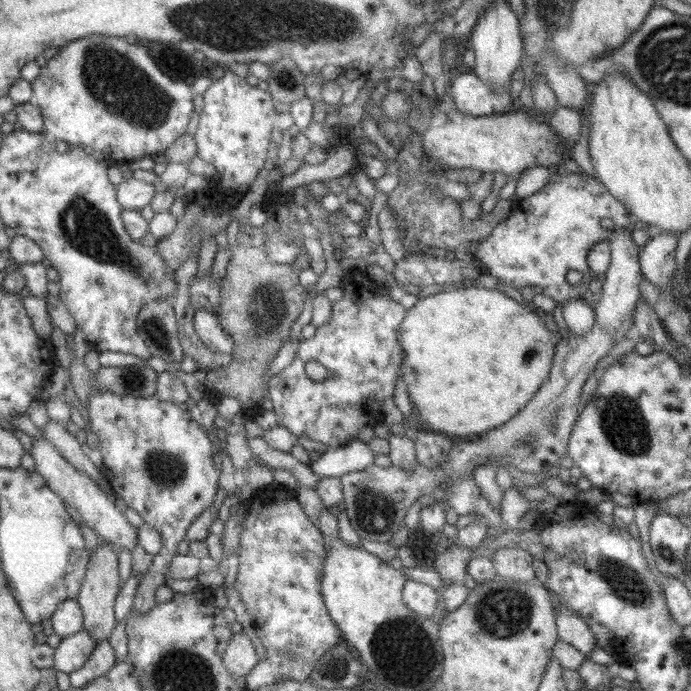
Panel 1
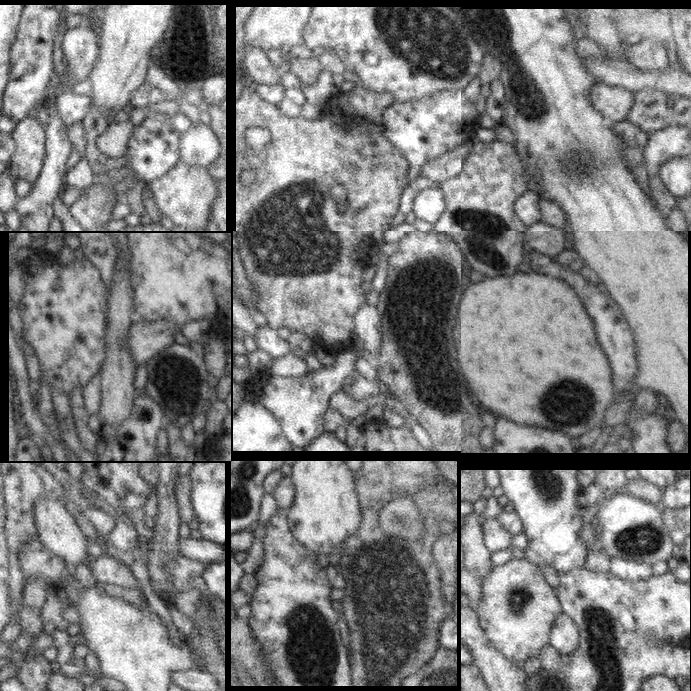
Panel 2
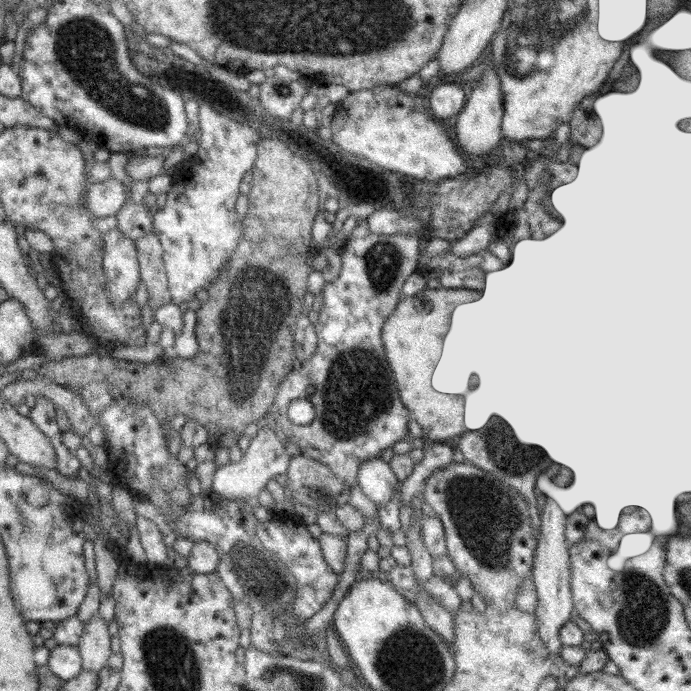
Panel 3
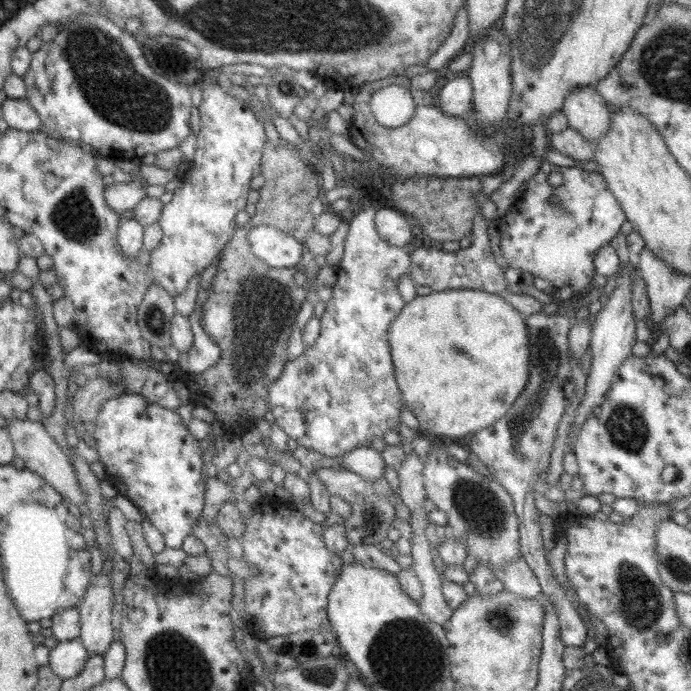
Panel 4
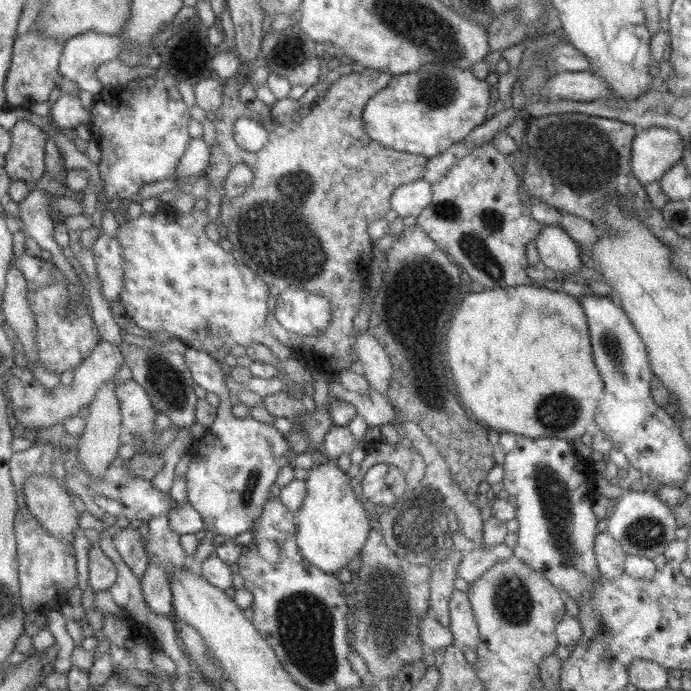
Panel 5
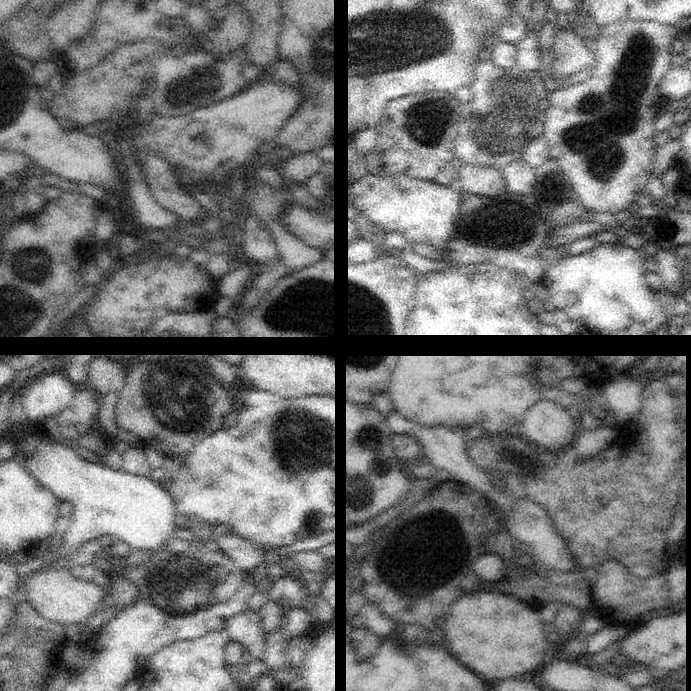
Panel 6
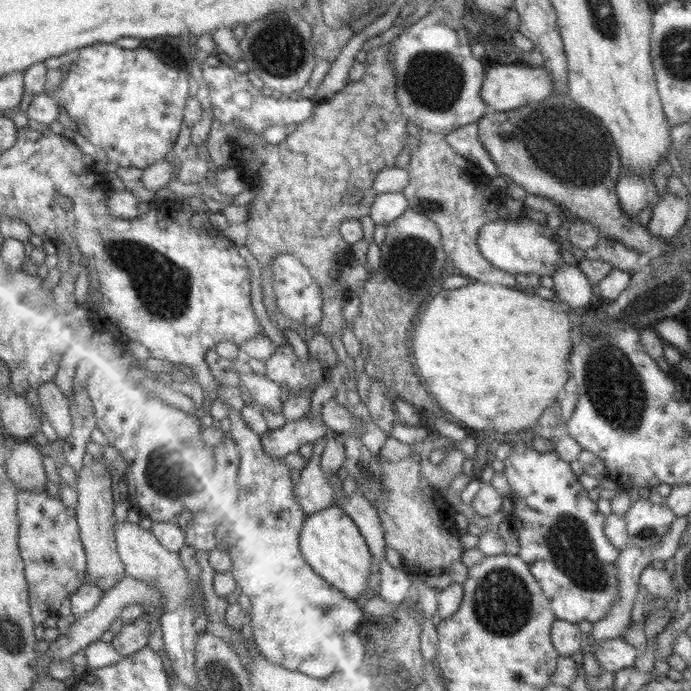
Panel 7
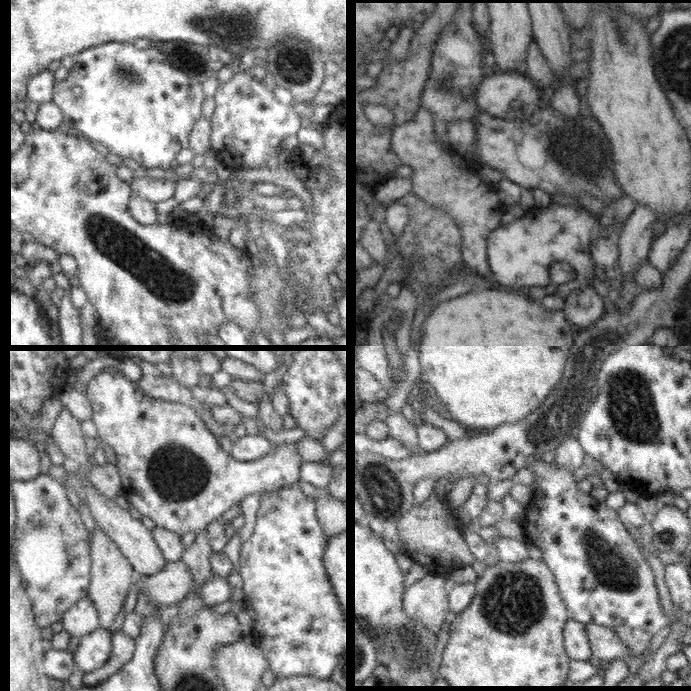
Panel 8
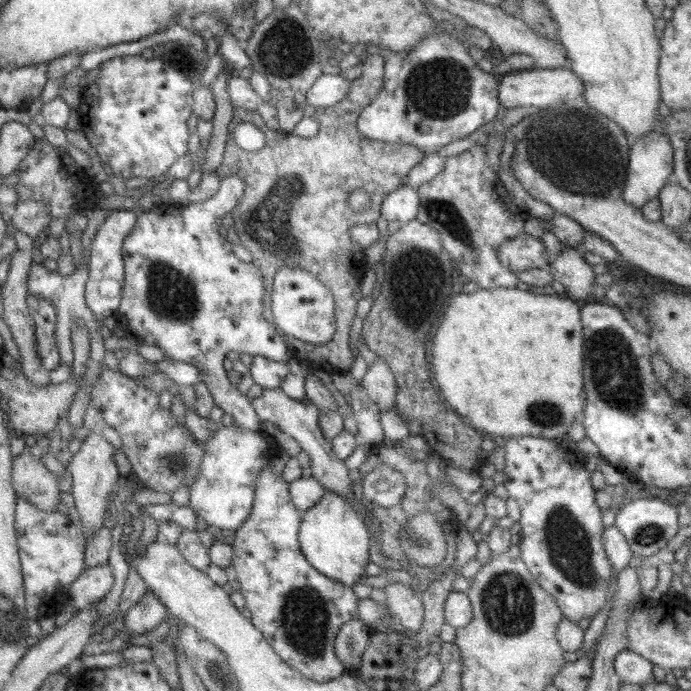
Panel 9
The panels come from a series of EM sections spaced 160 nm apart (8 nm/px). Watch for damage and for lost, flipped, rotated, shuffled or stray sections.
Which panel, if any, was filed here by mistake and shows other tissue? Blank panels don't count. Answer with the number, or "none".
6

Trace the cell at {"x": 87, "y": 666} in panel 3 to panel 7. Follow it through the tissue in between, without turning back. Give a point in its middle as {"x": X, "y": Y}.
{"x": 96, "y": 524}

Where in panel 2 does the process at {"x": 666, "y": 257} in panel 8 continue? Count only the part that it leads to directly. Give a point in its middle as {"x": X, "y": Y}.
{"x": 679, "y": 175}

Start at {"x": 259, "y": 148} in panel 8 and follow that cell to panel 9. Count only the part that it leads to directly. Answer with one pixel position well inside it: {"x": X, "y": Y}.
{"x": 239, "y": 92}

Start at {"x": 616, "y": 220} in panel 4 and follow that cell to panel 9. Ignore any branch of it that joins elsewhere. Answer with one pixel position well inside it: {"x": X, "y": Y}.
{"x": 523, "y": 252}

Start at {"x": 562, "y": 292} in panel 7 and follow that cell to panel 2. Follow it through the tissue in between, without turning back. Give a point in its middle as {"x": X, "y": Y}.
{"x": 543, "y": 231}

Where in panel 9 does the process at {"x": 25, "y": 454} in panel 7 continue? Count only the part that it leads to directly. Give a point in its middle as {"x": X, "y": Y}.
{"x": 30, "y": 479}

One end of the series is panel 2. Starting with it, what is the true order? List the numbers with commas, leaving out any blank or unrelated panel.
2, 5, 9, 7, 8, 1, 4, 3

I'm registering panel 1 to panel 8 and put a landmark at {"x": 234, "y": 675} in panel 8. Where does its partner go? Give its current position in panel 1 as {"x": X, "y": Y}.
{"x": 224, "y": 670}

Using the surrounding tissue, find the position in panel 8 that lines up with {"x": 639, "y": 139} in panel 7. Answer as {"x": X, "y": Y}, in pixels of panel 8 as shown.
{"x": 654, "y": 147}

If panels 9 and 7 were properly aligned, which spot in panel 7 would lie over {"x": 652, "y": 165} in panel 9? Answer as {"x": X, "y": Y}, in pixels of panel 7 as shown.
{"x": 647, "y": 160}

